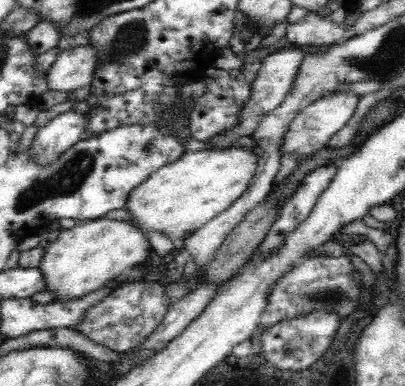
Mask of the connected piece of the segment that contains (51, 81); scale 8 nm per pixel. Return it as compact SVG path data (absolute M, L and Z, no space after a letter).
M80 45L61 51L48 68L47 86L50 91L74 92L91 83L96 64L95 47Z

